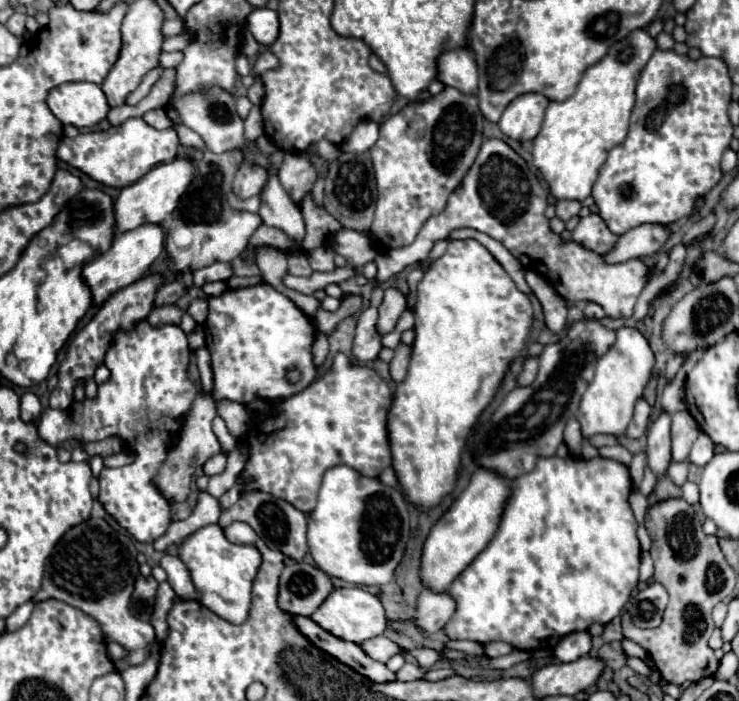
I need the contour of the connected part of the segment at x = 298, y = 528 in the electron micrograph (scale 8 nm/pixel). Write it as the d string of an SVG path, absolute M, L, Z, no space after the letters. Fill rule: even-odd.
M247 493L247 495L241 495L239 501L221 513L219 517L219 525L225 529L227 525L231 525L233 521L245 521L249 527L253 527L253 531L263 537L263 541L267 543L269 549L275 549L275 551L281 551L285 557L293 559L293 561L301 561L307 551L309 551L309 545L307 545L307 515L301 513L299 509L295 509L291 503L283 501L283 499L277 499L277 497L271 497L267 493Z

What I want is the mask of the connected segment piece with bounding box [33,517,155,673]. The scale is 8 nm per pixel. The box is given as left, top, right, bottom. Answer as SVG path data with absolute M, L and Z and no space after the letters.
M91 517L83 521L83 525L71 527L71 531L67 531L55 545L55 551L45 565L41 589L33 601L39 603L47 599L59 599L95 617L103 627L107 641L115 641L127 651L123 659L115 661L117 671L123 673L125 669L143 665L147 661L151 641L155 639L153 627L135 619L129 611L129 599L137 575L139 563L133 539L127 533L119 535L119 531L113 529L105 519Z

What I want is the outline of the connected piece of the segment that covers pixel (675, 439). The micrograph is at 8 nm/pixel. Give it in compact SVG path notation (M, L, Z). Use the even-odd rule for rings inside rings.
M687 411L673 413L673 425L671 425L673 461L685 461L689 457L689 451L699 433L701 433L701 429L699 429L697 421Z

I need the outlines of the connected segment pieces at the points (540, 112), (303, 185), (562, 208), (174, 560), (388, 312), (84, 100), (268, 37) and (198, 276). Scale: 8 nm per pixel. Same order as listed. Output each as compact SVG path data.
M525 93L513 99L501 115L499 129L515 141L533 141L541 129L549 99L539 93Z
M287 151L279 167L279 179L283 181L283 187L287 189L291 199L299 203L303 193L313 189L317 171L311 165L309 155L305 151Z
M557 201L557 217L563 221L569 221L573 215L579 215L581 201Z
M165 555L159 565L167 571L167 583L181 599L199 599L199 593L191 581L191 573L177 555Z
M395 287L385 289L385 297L379 307L379 321L377 321L379 333L387 335L389 331L393 331L393 327L397 325L397 321L405 309L407 309L407 297Z
M63 83L49 91L47 105L53 115L75 127L93 127L109 113L107 99L95 83Z
M267 7L253 9L249 13L249 17L245 19L245 25L247 25L249 33L255 37L255 41L263 47L269 47L275 41L275 37L279 35L277 13Z
M213 263L209 267L193 271L193 283L201 287L203 283L209 283L209 281L227 281L231 275L233 271L229 263Z

